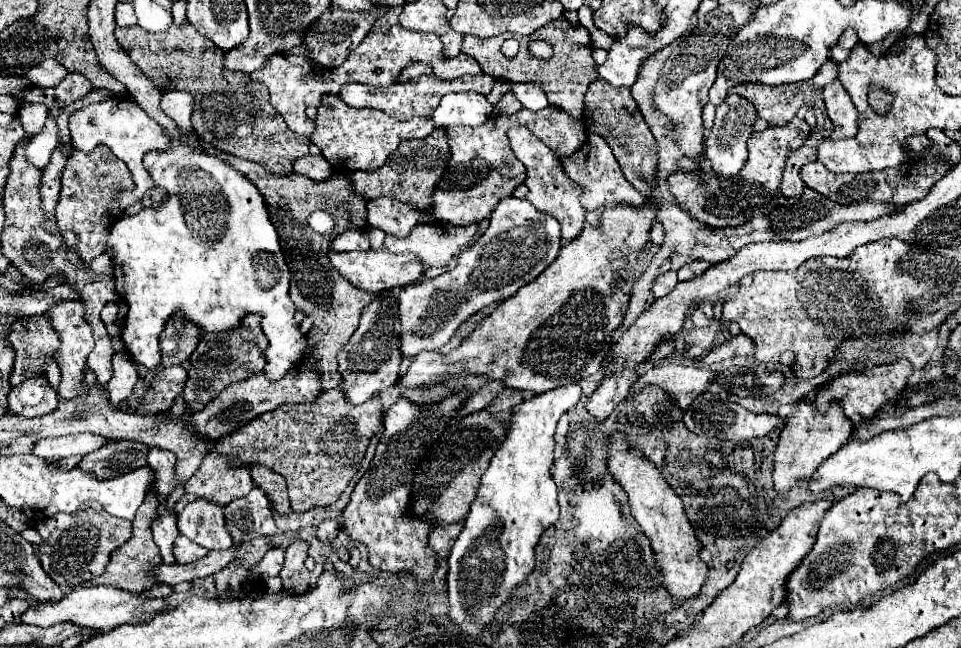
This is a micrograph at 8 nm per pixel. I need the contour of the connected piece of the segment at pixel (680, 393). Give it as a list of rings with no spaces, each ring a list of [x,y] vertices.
[[[661,364],[661,366],[647,366],[645,374],[631,386],[627,398],[639,394],[645,386],[659,386],[663,388],[677,408],[687,410],[695,396],[703,394],[711,384],[713,372],[689,366],[675,366],[675,364]]]

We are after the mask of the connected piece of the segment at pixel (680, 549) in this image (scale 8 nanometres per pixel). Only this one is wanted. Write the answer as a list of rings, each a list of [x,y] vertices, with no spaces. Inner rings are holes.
[[[619,432],[611,434],[607,468],[617,478],[617,482],[623,486],[623,490],[627,492],[631,514],[639,522],[645,536],[651,540],[651,546],[655,552],[655,564],[661,570],[663,588],[669,592],[673,604],[681,606],[687,598],[699,594],[699,590],[707,578],[707,564],[699,558],[703,544],[699,542],[691,522],[687,520],[681,498],[663,480],[663,476],[655,468],[655,464],[645,460],[639,450],[629,448],[623,442],[623,436]]]

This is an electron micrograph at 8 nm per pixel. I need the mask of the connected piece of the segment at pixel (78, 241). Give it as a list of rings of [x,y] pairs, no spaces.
[[[97,146],[93,152],[75,150],[69,156],[69,162],[61,176],[61,194],[55,208],[55,218],[65,244],[79,252],[85,264],[103,254],[111,224],[117,220],[117,216],[121,216],[121,212],[117,212],[119,206],[115,204],[115,194],[133,188],[135,186],[129,168],[107,146]]]

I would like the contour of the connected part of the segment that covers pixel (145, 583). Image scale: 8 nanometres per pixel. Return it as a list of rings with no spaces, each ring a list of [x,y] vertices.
[[[151,492],[151,494],[147,494],[145,502],[137,510],[137,516],[133,520],[133,536],[111,554],[111,562],[105,568],[105,574],[95,578],[91,584],[115,586],[115,588],[129,590],[129,592],[143,592],[147,588],[157,586],[157,582],[153,582],[153,578],[149,578],[149,570],[153,570],[153,566],[157,566],[157,562],[161,562],[157,544],[153,542],[153,536],[151,536],[151,530],[149,530],[153,518],[157,518],[155,508],[157,508],[157,496]]]

